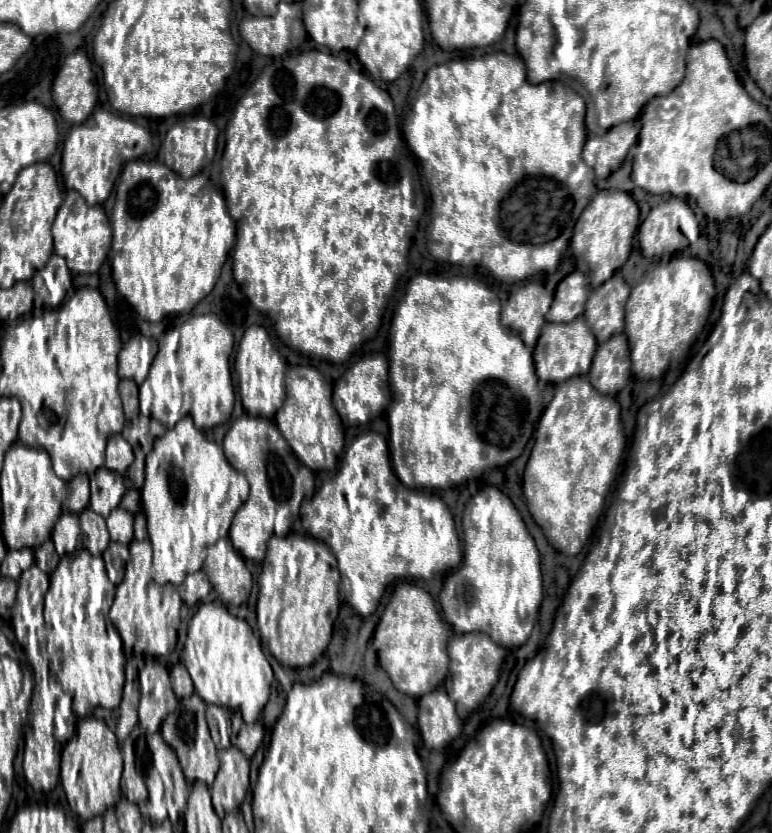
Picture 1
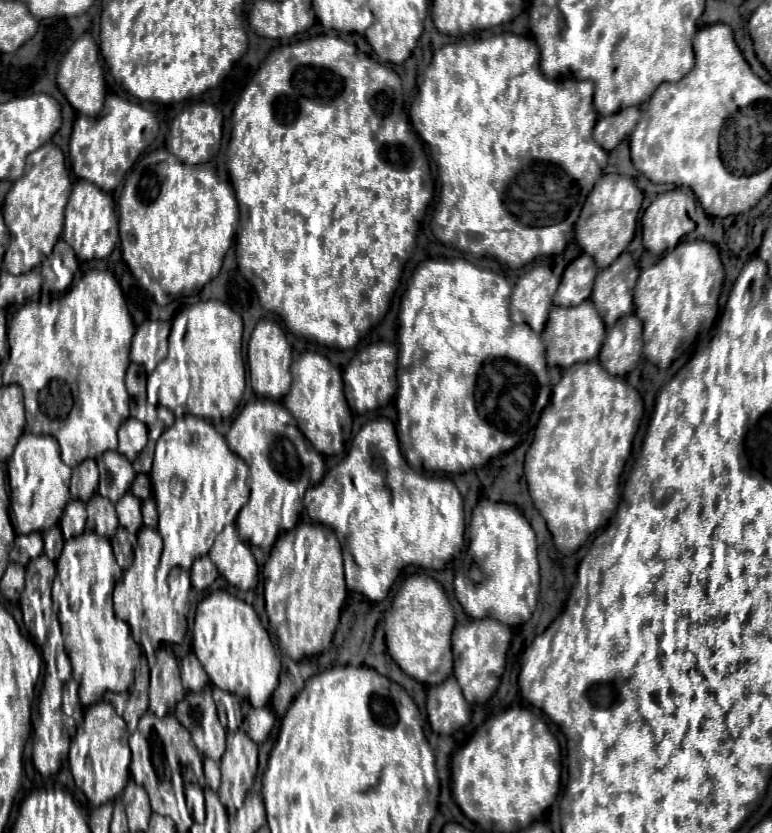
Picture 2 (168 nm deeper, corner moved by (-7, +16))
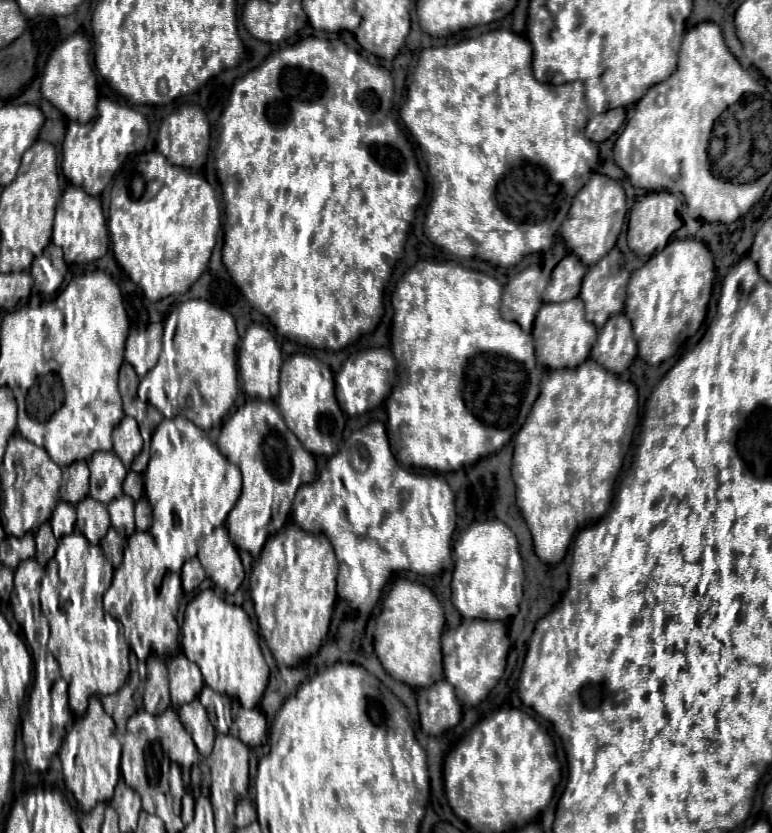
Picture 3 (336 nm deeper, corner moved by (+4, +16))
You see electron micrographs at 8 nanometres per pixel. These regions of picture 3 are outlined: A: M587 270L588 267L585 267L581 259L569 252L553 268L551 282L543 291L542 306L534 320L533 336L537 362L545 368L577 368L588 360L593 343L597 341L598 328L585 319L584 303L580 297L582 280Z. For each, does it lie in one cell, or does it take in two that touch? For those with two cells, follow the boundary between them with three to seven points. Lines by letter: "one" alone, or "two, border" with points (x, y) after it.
A: two, border (579, 297), (575, 296), (564, 301), (542, 303)

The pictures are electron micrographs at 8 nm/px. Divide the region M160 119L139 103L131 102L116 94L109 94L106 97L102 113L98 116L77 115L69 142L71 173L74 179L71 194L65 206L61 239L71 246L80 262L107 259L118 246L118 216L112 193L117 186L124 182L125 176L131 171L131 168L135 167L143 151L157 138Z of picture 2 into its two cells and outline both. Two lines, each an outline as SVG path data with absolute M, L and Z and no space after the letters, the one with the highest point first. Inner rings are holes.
M116 94L106 97L98 116L77 115L70 138L69 158L74 178L88 180L103 192L113 193L135 167L143 151L157 138L159 122L154 114L139 103Z
M74 178L72 184L65 206L61 239L71 246L80 262L107 259L119 243L118 216L113 195L103 192L88 180Z

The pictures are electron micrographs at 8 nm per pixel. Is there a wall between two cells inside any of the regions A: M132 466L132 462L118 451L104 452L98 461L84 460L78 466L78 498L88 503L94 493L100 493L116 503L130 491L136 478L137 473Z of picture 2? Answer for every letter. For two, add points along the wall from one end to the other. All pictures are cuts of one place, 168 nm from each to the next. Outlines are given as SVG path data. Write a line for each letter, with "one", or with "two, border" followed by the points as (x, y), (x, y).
A: two, border (98, 461), (98, 477), (97, 492)

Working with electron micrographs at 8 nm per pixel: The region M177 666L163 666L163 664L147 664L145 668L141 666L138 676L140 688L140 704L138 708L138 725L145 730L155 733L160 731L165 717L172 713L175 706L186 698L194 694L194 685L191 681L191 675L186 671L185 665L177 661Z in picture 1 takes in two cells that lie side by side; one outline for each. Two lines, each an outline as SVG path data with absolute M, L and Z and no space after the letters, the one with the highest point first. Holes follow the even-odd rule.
M177 661L177 666L169 666L170 681L179 703L194 694L194 685L191 675L186 671L185 665Z
M147 664L138 672L141 691L138 725L151 733L160 731L165 717L180 704L173 691L169 671L169 664Z

